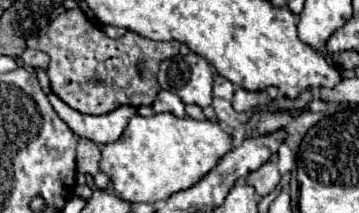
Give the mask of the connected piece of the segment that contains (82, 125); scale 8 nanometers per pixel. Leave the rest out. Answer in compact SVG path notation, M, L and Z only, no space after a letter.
M53 91L47 93L53 109L57 109L59 117L69 125L69 129L85 139L91 139L97 145L113 143L121 137L121 133L127 127L129 117L137 113L135 107L117 107L105 115L85 115L75 109L71 109L67 103L63 103Z

